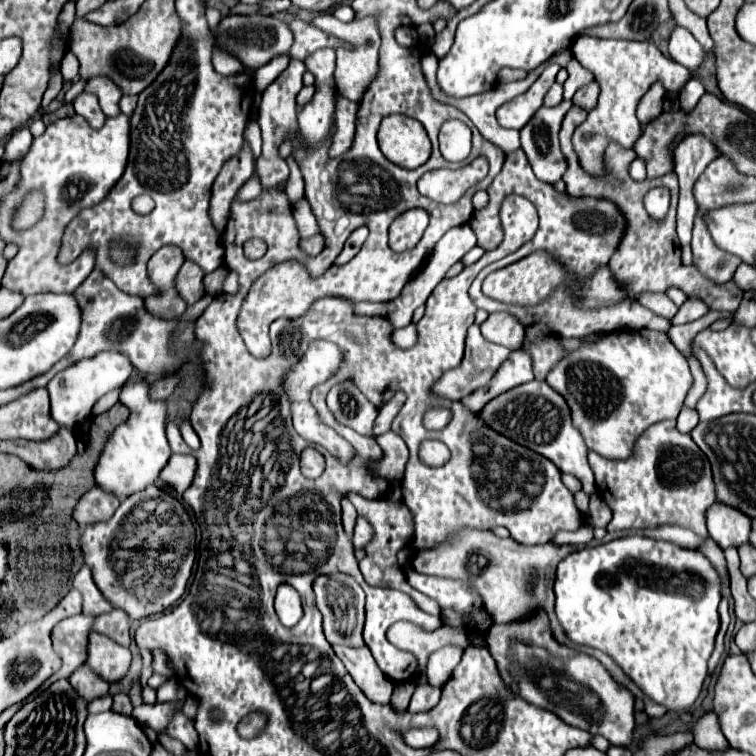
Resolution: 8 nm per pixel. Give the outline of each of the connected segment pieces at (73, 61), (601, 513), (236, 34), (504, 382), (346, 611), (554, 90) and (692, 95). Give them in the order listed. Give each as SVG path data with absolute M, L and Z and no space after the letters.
M66 52L64 60L60 64L60 72L62 72L62 76L64 76L66 82L70 82L70 80L74 80L78 76L78 66L80 66L78 58L72 52Z
M592 494L590 496L590 510L588 510L588 516L586 518L588 518L590 526L606 528L606 524L612 518L612 510L606 506L606 502L598 494Z
M228 14L220 20L212 36L216 36L214 48L220 48L222 52L236 56L244 64L244 68L260 68L276 54L288 54L294 42L290 26L284 20L278 20L276 16L264 16L264 14L254 14L254 16Z
M518 348L518 350L510 352L510 356L502 362L502 366L496 370L494 378L486 386L474 390L472 394L462 398L460 402L468 410L478 412L478 410L482 410L482 406L486 402L490 402L498 394L502 394L502 392L506 392L506 390L510 390L514 386L520 386L524 382L530 382L530 380L534 380L532 360L530 360L530 356L522 348Z
M340 572L318 576L314 580L314 594L316 594L316 606L324 616L324 634L330 644L350 646L350 648L362 648L362 626L364 626L364 592L358 586L358 582L352 576L344 576Z
M552 84L552 88L548 90L548 94L546 94L546 98L544 98L544 106L556 106L556 104L560 104L562 102L562 84Z
M690 78L690 80L686 82L686 86L682 88L682 94L680 94L680 108L682 108L682 110L694 108L696 102L700 100L700 96L702 96L704 92L706 92L706 90L704 90L702 82L696 80L696 78Z

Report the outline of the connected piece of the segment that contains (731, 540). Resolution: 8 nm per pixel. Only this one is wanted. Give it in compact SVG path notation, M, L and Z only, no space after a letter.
M714 502L706 510L706 526L708 534L716 540L720 548L740 546L742 542L748 542L750 518L722 502Z

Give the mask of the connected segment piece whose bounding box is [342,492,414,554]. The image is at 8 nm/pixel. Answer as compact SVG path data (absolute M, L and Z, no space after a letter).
M346 492L342 494L344 498L348 498L358 516L364 516L372 530L374 530L374 538L370 540L370 552L398 552L401 548L404 548L412 536L414 536L414 520L412 520L412 514L408 510L408 506L404 502L392 502L392 500L366 500L362 498L360 494L354 494L354 492Z

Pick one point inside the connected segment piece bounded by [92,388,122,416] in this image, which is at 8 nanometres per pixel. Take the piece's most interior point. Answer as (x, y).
(108, 400)

